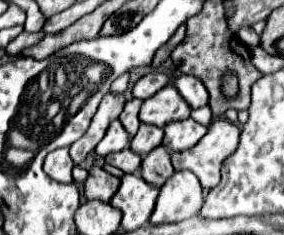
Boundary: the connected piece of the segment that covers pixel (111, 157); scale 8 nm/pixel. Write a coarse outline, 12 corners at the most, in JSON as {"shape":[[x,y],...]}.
{"shape":[[129,147],[109,153],[105,161],[123,173],[137,173],[141,155]]}

